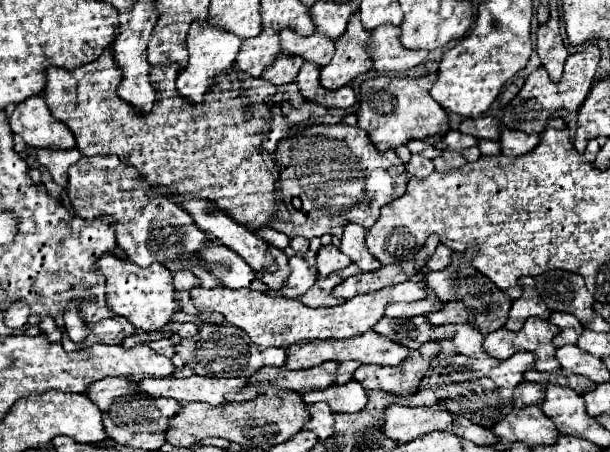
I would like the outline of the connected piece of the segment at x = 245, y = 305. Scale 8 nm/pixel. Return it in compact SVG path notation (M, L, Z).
M414 280L386 286L372 294L354 296L342 306L334 308L308 308L298 298L284 298L284 296L268 296L256 290L228 290L224 286L218 288L194 288L190 290L190 296L200 312L220 312L228 324L242 328L254 344L260 344L264 348L288 348L292 344L304 342L304 340L330 340L330 338L352 338L358 334L368 332L382 316L388 304L394 302L416 302L428 296L426 288Z

